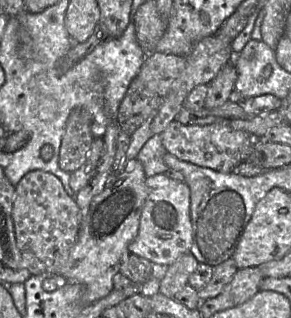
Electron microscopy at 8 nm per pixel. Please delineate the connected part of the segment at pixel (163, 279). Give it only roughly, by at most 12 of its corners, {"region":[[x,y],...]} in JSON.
{"region":[[183,254],[168,267],[153,264],[160,293],[173,298],[199,262]]}

